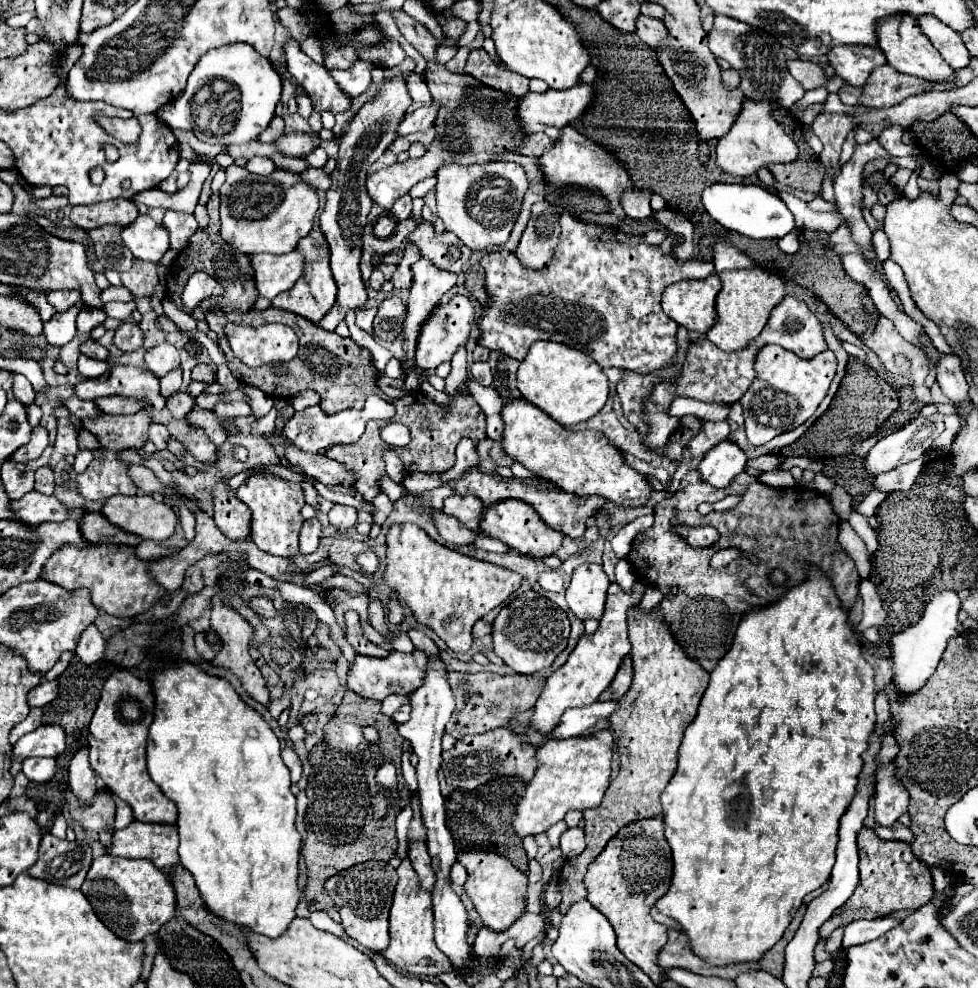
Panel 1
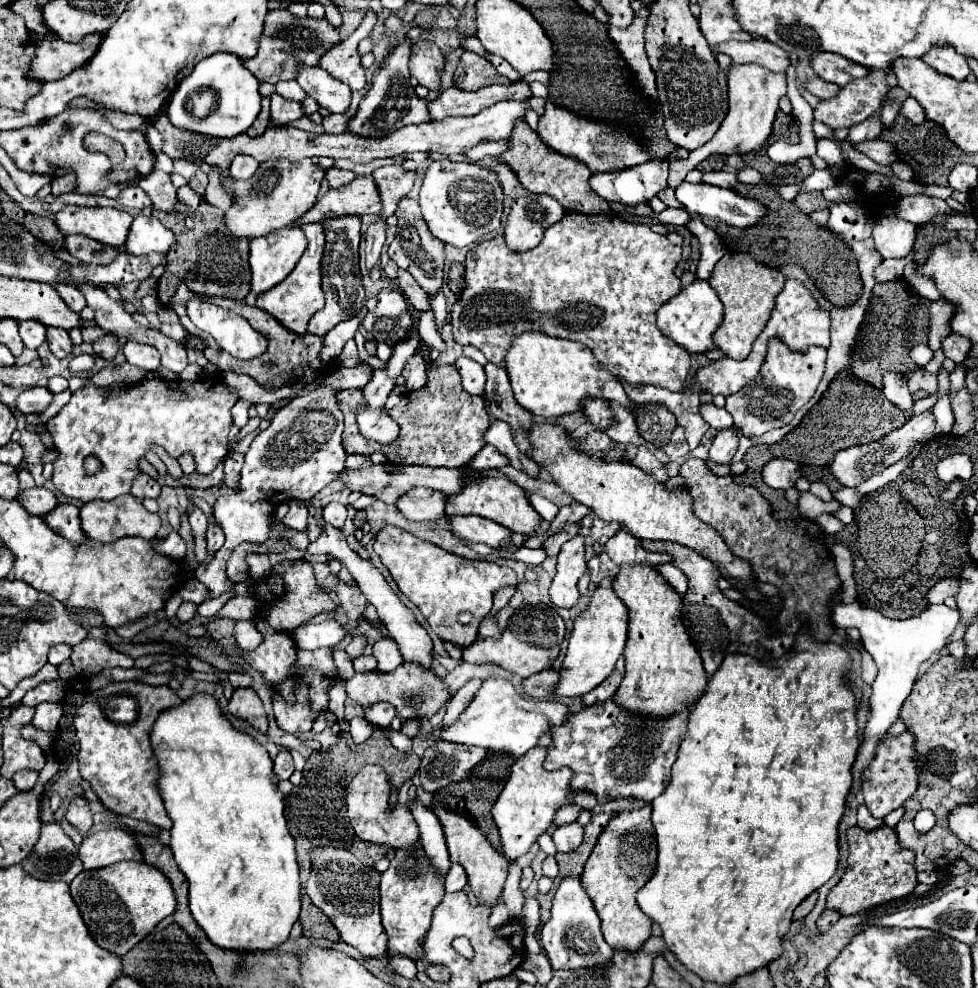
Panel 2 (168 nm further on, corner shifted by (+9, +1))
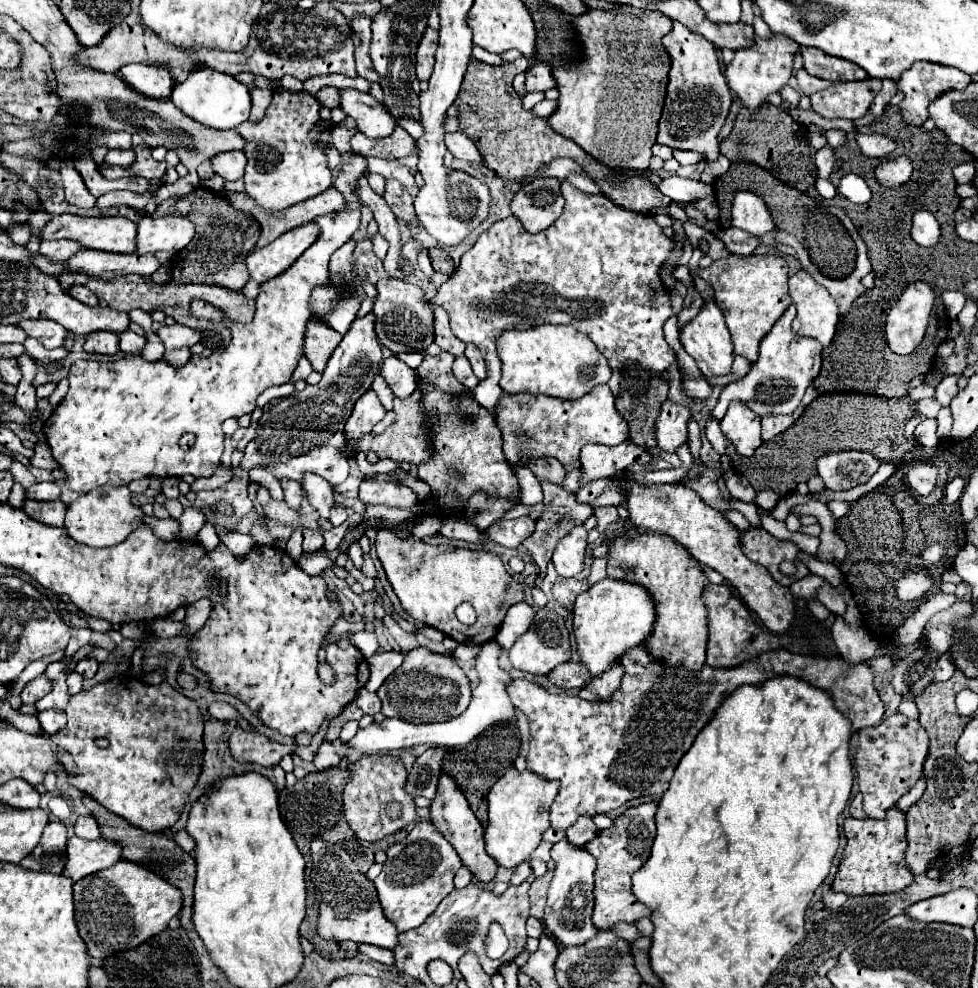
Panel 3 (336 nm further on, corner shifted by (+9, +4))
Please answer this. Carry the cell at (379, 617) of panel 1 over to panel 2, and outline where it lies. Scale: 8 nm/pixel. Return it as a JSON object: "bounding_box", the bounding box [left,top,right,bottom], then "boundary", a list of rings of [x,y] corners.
{"bounding_box":[373,637,403,671],"boundary":[[[381,637],[375,645],[373,645],[373,655],[377,659],[377,671],[393,671],[395,667],[399,667],[403,663],[403,657],[399,649],[395,647],[395,639],[391,637]]]}

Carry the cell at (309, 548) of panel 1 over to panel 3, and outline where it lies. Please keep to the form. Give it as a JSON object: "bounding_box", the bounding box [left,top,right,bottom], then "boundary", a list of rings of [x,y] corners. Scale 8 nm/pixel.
{"bounding_box":[281,478,303,510],"boundary":[[[281,478],[281,488],[285,492],[285,502],[289,508],[297,510],[299,504],[301,504],[301,496],[303,496],[303,488],[297,480],[287,480],[287,478]]]}

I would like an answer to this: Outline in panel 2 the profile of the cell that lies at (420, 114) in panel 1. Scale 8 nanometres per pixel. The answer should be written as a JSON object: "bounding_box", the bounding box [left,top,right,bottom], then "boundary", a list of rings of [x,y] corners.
{"bounding_box":[429,81,531,121],"boundary":[[[517,81],[513,85],[489,85],[479,91],[463,91],[455,85],[441,91],[435,99],[429,101],[429,115],[433,121],[441,121],[447,117],[467,117],[477,115],[479,111],[505,101],[505,99],[527,99],[531,97],[529,85],[525,81]]]}

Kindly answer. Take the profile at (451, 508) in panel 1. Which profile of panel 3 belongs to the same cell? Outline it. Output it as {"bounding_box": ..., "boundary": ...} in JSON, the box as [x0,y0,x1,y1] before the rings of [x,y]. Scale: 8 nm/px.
{"bounding_box":[359,480,417,508],"boundary":[[[363,480],[359,486],[359,500],[365,504],[411,508],[417,502],[417,494],[403,484],[383,480]]]}

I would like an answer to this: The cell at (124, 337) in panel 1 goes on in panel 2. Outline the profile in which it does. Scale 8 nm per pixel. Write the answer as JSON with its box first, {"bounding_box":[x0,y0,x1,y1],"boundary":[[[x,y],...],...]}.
{"bounding_box":[93,333,121,359],"boundary":[[[111,333],[99,337],[99,339],[93,343],[95,353],[97,353],[99,357],[103,357],[103,359],[113,359],[113,357],[117,355],[119,347],[121,347],[121,345],[119,345],[119,339],[117,339],[115,335],[111,335]]]}

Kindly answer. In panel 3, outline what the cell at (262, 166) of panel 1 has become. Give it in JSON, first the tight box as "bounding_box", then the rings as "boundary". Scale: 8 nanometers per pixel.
{"bounding_box":[211,150,247,180],"boundary":[[[241,150],[223,152],[223,154],[211,158],[213,172],[219,174],[223,180],[239,180],[239,178],[243,178],[245,164],[247,164],[247,158],[245,158],[245,154]]]}

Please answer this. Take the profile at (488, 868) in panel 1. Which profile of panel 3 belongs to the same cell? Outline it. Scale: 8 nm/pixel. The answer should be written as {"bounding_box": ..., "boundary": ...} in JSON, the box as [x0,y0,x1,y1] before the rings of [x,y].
{"bounding_box":[431,774,497,882],"boundary":[[[441,774],[439,778],[439,786],[437,786],[437,796],[431,802],[431,822],[435,824],[435,828],[449,840],[449,844],[455,848],[455,852],[459,854],[463,866],[467,866],[471,870],[471,874],[481,880],[481,882],[489,882],[493,880],[495,872],[497,872],[497,864],[495,860],[485,852],[485,842],[483,842],[483,826],[481,822],[475,818],[473,810],[467,804],[467,798],[463,796],[463,792],[459,792],[455,780],[447,774]]]}

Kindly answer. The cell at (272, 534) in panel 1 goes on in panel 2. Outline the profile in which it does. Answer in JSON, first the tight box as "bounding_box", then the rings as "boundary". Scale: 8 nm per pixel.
{"bounding_box":[194,389,347,599],"boundary":[[[319,389],[301,395],[281,407],[271,425],[253,439],[245,455],[245,465],[241,469],[239,489],[223,493],[213,505],[213,515],[225,533],[225,545],[205,568],[199,565],[194,574],[209,589],[209,599],[237,588],[237,596],[251,594],[250,579],[236,584],[226,576],[226,563],[231,551],[243,541],[253,545],[267,543],[273,531],[271,523],[275,519],[275,509],[279,503],[289,499],[311,499],[317,491],[333,481],[333,477],[345,467],[347,457],[341,445],[343,427],[343,413],[333,399],[333,391]]]}

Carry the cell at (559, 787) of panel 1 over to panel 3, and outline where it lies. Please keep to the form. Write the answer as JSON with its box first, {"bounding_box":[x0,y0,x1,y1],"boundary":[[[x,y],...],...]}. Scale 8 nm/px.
{"bounding_box":[485,770,559,868],"boundary":[[[507,770],[489,790],[487,794],[487,812],[489,812],[489,820],[487,820],[487,828],[485,828],[485,850],[487,854],[503,868],[515,868],[521,862],[529,860],[531,852],[539,846],[543,832],[549,828],[549,806],[557,796],[557,788],[559,782],[547,782],[541,780],[537,774],[525,770],[523,774],[517,774],[517,770]]]}

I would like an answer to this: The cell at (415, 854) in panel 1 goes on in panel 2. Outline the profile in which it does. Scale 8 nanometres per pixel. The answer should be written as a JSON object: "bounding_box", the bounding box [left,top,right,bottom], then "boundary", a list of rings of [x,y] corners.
{"bounding_box":[347,765,419,851],"boundary":[[[365,765],[351,781],[349,793],[347,793],[347,815],[351,819],[351,827],[355,829],[357,837],[369,843],[385,843],[391,845],[397,851],[411,851],[419,843],[419,831],[417,823],[409,813],[407,805],[395,805],[393,813],[387,813],[389,809],[389,789],[391,783],[387,779],[387,773],[379,765]]]}

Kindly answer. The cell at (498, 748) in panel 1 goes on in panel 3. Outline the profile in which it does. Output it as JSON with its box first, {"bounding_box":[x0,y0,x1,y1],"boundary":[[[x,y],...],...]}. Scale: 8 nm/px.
{"bounding_box":[405,748,447,800],"boundary":[[[441,748],[425,750],[409,770],[405,792],[411,794],[413,798],[425,796],[433,800],[437,790],[437,778],[441,776],[441,762],[445,756],[447,756],[447,750],[441,750]]]}

